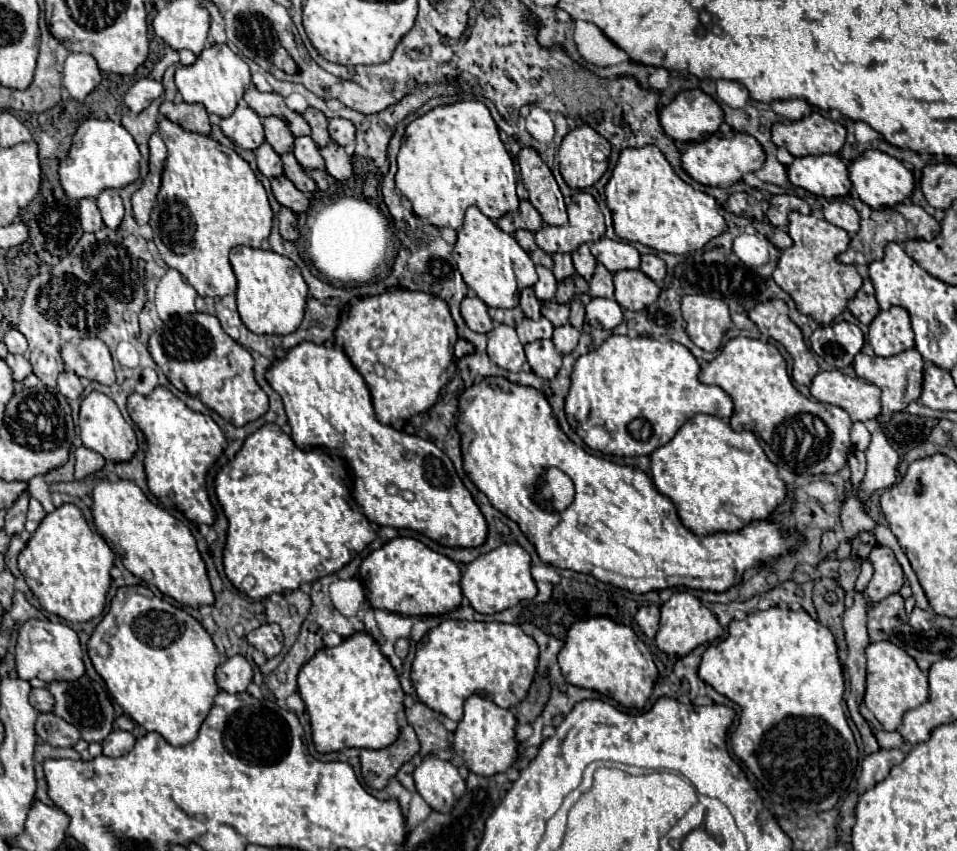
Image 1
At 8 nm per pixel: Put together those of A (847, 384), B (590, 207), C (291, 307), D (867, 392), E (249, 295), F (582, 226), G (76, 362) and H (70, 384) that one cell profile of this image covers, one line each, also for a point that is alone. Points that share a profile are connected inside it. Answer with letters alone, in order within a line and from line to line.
A D
B F
C E
G
H

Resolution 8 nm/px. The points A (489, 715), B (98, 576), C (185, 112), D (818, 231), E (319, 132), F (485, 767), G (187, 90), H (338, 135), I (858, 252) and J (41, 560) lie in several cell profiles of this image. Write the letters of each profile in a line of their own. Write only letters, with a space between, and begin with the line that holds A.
A F
B J
C
D
E
G
H
I

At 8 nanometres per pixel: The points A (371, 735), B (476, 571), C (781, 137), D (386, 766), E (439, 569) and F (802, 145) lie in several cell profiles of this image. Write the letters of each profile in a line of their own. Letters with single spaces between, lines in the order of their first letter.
A
B
C F
D
E

